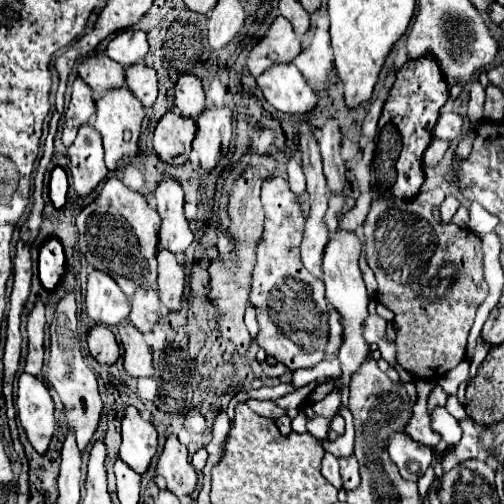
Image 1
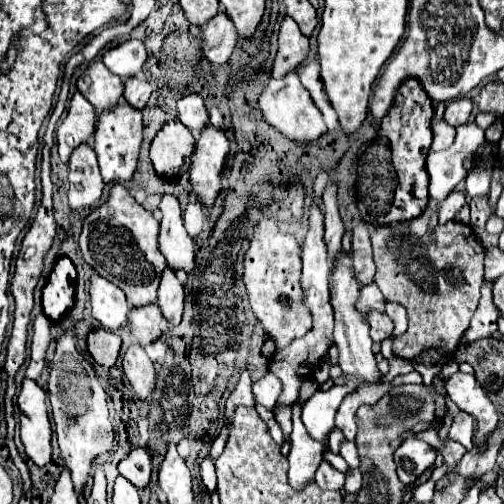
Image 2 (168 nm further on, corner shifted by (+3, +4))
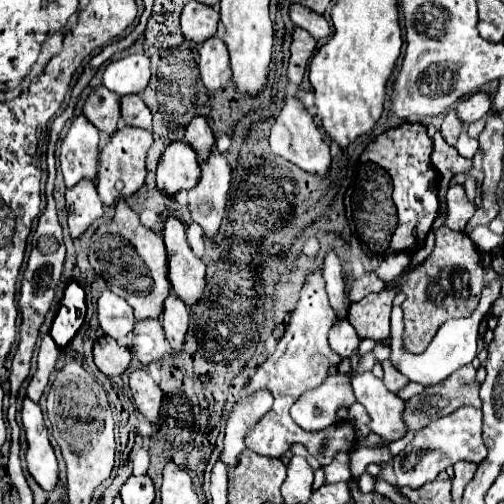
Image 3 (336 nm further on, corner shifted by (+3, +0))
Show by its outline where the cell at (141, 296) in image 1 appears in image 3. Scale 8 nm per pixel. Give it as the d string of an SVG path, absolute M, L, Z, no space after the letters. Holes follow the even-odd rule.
M157 319L137 321L133 333L135 333L135 339L133 339L131 351L143 365L159 361L165 355L167 339L165 339L163 327Z

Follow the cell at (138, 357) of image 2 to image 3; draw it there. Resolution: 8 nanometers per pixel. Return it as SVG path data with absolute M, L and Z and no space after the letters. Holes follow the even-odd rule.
M137 369L131 373L129 377L129 387L133 393L133 401L137 405L137 409L151 421L157 423L159 419L159 409L161 409L161 401L163 401L163 393L161 389L155 385L155 381L149 377L149 373L145 369Z

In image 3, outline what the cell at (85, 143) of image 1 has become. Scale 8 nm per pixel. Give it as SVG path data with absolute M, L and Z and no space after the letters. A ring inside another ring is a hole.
M81 179L81 183L77 183L77 187L71 187L65 197L69 213L69 233L71 239L77 241L103 215L103 203L97 195L95 183L89 183L89 179Z

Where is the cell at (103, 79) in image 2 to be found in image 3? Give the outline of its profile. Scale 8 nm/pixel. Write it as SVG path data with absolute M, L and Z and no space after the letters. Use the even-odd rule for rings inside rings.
M97 87L85 107L83 107L83 115L87 117L89 123L93 123L99 131L113 135L119 127L119 95L113 95L113 91L109 91L107 87Z

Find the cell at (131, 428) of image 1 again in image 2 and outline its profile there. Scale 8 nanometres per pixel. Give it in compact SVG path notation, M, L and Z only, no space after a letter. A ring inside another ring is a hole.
M147 447L131 449L119 463L119 473L125 475L135 487L143 489L151 477L151 455Z

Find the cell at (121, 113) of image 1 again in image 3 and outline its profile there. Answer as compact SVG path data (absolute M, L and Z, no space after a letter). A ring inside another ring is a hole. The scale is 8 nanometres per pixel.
M123 125L117 133L113 133L107 147L101 151L101 163L99 163L99 173L97 173L97 191L103 205L115 205L117 199L127 199L141 189L147 175L145 157L151 145L153 145L153 135L149 131ZM119 181L123 183L121 189L117 189Z

